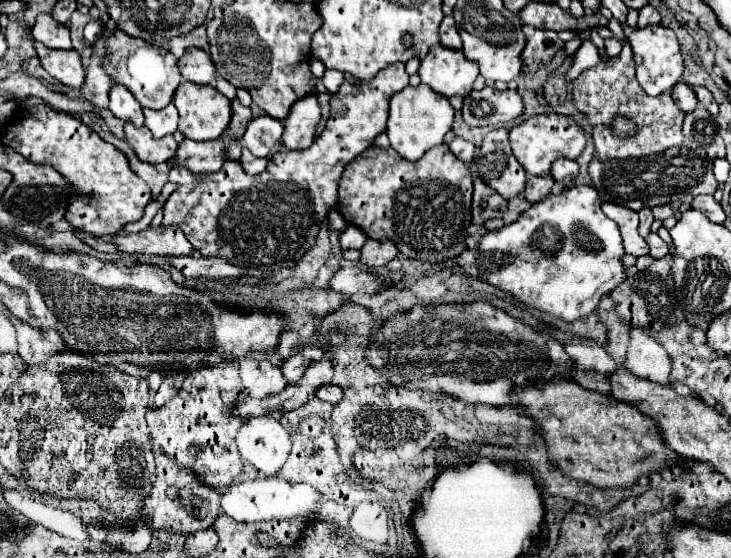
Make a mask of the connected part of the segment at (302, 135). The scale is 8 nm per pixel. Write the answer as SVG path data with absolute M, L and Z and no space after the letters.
M314 93L298 99L292 107L288 117L284 119L284 135L282 143L288 149L306 149L314 143L316 125L320 121L320 105Z

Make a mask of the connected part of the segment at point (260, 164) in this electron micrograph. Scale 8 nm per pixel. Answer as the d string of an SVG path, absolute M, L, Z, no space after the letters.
M242 149L242 157L240 157L240 163L242 167L246 169L246 173L250 175L258 175L266 169L266 163L268 158L252 157L252 153L248 149Z

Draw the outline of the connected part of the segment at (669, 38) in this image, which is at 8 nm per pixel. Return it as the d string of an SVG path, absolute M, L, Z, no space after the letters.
M648 25L644 29L634 29L628 35L628 41L634 51L636 79L638 79L640 87L648 95L670 93L670 89L680 81L680 77L684 73L684 59L680 53L680 43L676 39L676 33L664 25Z

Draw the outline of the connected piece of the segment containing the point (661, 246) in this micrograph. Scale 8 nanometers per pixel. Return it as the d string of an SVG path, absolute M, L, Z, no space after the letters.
M650 233L646 237L646 243L650 245L650 257L654 257L654 259L660 259L660 257L664 257L664 255L670 253L670 247L656 233Z

